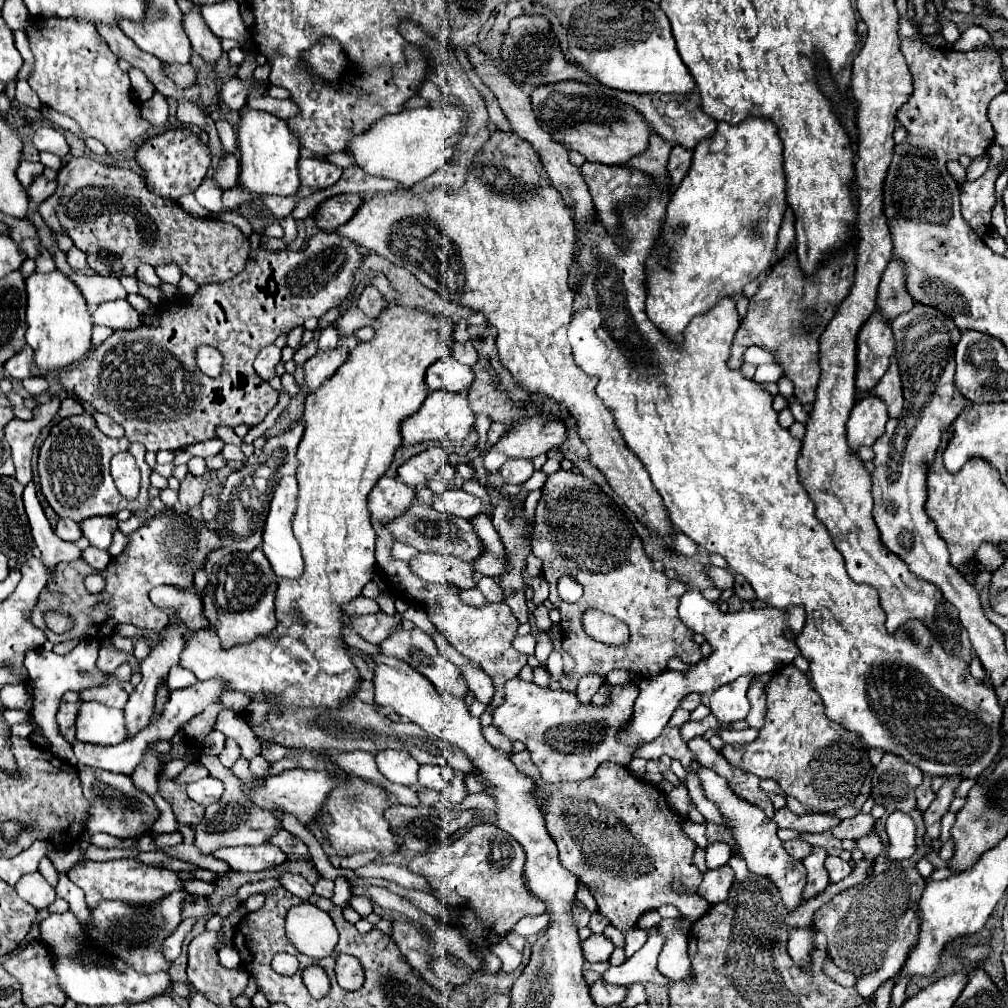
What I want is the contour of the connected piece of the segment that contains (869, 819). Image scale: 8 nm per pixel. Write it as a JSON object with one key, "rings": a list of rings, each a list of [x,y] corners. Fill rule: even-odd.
{"rings":[[[857,814],[855,818],[847,818],[847,820],[841,820],[839,826],[833,828],[833,834],[843,840],[843,838],[861,838],[865,836],[871,828],[873,828],[875,820],[871,814]]]}

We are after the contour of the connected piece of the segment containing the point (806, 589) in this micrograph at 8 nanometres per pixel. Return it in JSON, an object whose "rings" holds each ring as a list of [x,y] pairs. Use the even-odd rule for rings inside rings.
{"rings":[[[651,178],[651,186],[649,186],[649,198],[645,200],[647,204],[641,206],[621,206],[617,208],[619,214],[619,230],[625,232],[625,244],[619,248],[617,240],[611,232],[607,232],[607,228],[599,222],[599,218],[595,218],[595,222],[591,224],[577,224],[577,254],[575,254],[575,262],[581,268],[583,276],[575,286],[575,310],[573,310],[573,318],[569,324],[569,342],[573,346],[573,356],[577,366],[581,366],[587,374],[595,374],[599,378],[597,384],[597,396],[605,402],[605,406],[613,412],[617,428],[621,430],[627,446],[639,456],[639,460],[643,462],[643,466],[647,468],[651,482],[655,486],[655,490],[659,492],[659,496],[663,498],[663,504],[669,512],[669,520],[673,522],[675,528],[679,528],[685,536],[689,536],[697,546],[703,546],[707,552],[717,552],[721,554],[727,564],[739,572],[755,590],[757,598],[763,600],[765,604],[773,604],[779,610],[785,610],[789,606],[803,606],[807,612],[807,622],[805,628],[799,636],[795,636],[795,644],[799,646],[801,654],[807,658],[807,662],[811,662],[811,682],[813,688],[817,690],[817,694],[823,700],[825,706],[825,714],[827,718],[843,724],[847,730],[857,732],[869,748],[883,748],[885,752],[891,754],[899,754],[901,758],[905,758],[907,762],[915,764],[921,768],[923,774],[931,774],[931,776],[953,776],[953,774],[963,774],[967,778],[967,770],[971,766],[993,766],[999,750],[1003,748],[1003,736],[1001,736],[1001,716],[1003,710],[999,706],[999,700],[991,688],[989,682],[977,682],[971,674],[967,664],[957,658],[947,654],[937,642],[933,642],[935,638],[931,636],[931,632],[921,626],[921,622],[909,622],[909,632],[915,632],[915,638],[909,638],[905,632],[895,632],[889,634],[885,630],[885,614],[879,606],[879,598],[877,598],[877,590],[871,586],[859,586],[855,584],[845,570],[841,552],[833,546],[833,540],[829,538],[829,532],[825,530],[825,526],[821,526],[821,522],[817,522],[815,518],[815,504],[811,502],[805,486],[799,480],[797,474],[797,454],[801,450],[801,440],[793,438],[789,434],[789,430],[781,428],[777,422],[777,412],[771,408],[771,394],[759,386],[755,380],[745,378],[741,374],[741,370],[731,370],[727,366],[729,354],[731,354],[731,344],[733,344],[733,336],[739,328],[739,314],[735,308],[735,300],[733,298],[723,298],[721,302],[717,302],[717,306],[713,306],[709,312],[695,316],[687,330],[683,330],[683,342],[675,344],[671,338],[667,338],[645,314],[645,300],[647,300],[647,284],[645,284],[645,268],[647,268],[647,258],[657,254],[657,244],[661,240],[663,234],[663,222],[665,222],[665,212],[667,212],[667,204],[671,200],[669,190],[661,190],[659,184]]]}

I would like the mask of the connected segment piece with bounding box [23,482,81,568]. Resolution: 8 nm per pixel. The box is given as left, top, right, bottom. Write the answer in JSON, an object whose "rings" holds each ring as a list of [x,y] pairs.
{"rings":[[[29,482],[25,486],[23,502],[25,502],[25,512],[27,512],[29,524],[31,524],[31,534],[35,538],[37,548],[43,554],[43,562],[49,568],[53,568],[59,562],[71,562],[71,560],[81,558],[81,550],[73,542],[65,542],[53,532],[41,504],[39,504],[37,490],[35,490],[33,482]]]}

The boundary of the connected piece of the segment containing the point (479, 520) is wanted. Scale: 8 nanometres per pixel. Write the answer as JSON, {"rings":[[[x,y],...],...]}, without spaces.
{"rings":[[[477,514],[477,518],[471,518],[471,522],[473,522],[473,530],[477,530],[477,538],[481,538],[481,544],[485,546],[481,558],[477,558],[477,562],[471,562],[471,566],[481,576],[495,578],[507,566],[501,538],[485,514]]]}

